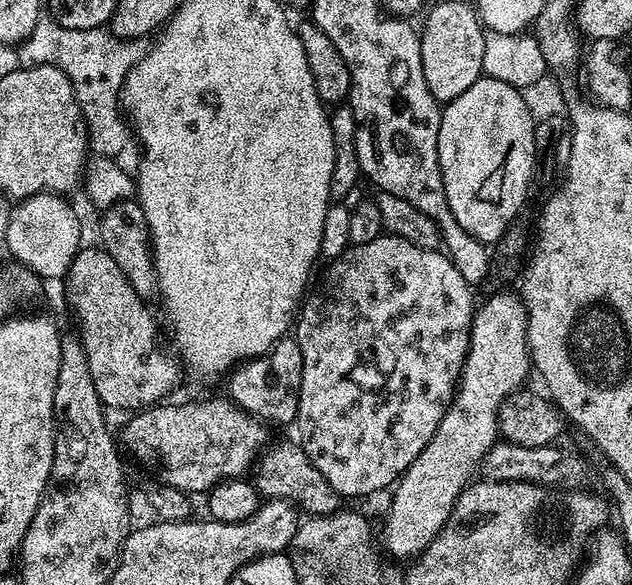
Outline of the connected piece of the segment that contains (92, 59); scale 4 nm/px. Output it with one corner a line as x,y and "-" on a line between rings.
49,16
40,17
30,36
18,47
20,67
56,66
65,72
74,84
75,101
82,112
83,121
88,128
88,149
96,157
120,157
120,153
131,141
131,130
121,109
121,95
124,80
129,71
138,64
148,51
148,45
142,38
123,39
108,29
67,29

